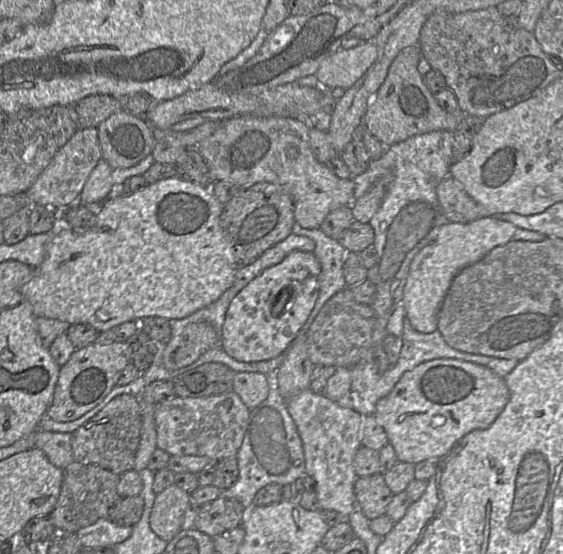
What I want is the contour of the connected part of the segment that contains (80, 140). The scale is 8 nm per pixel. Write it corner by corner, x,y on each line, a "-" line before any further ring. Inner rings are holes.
97,128
78,129
70,140
55,153
48,166
25,192
27,205
49,207
58,213
74,205
78,202
90,173
101,158

